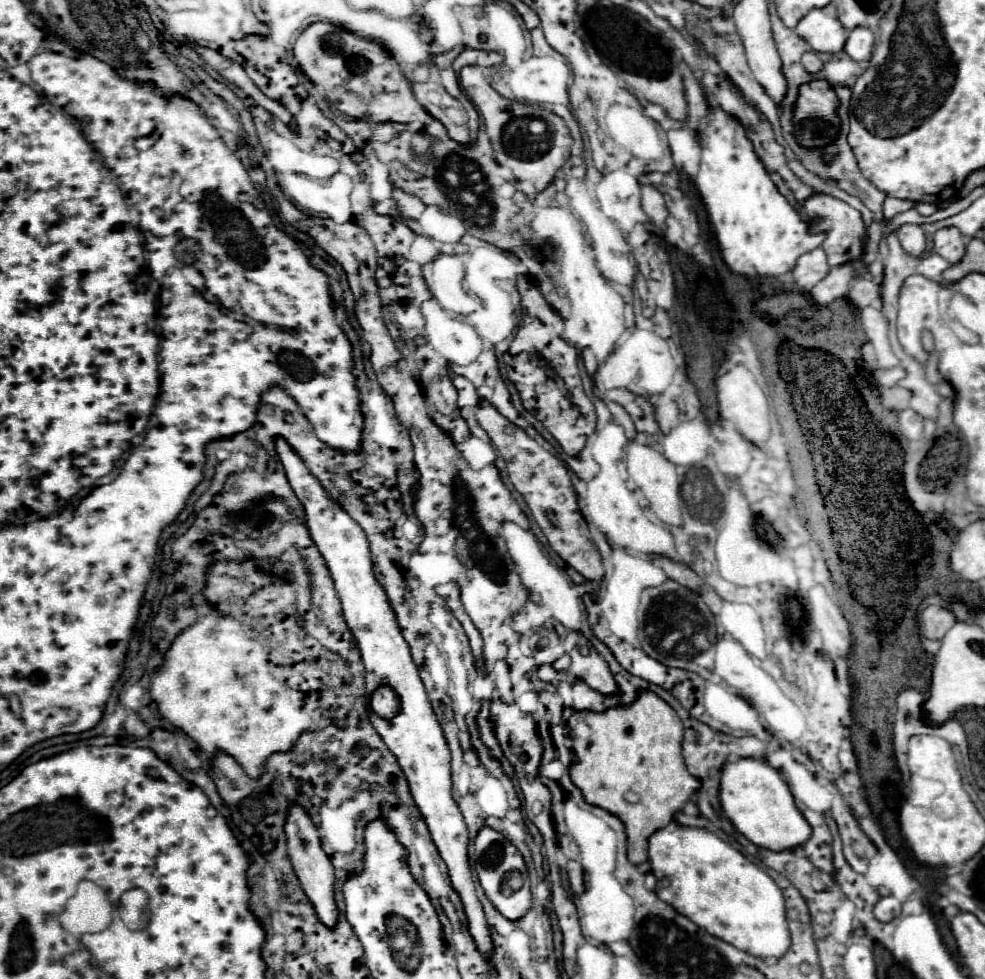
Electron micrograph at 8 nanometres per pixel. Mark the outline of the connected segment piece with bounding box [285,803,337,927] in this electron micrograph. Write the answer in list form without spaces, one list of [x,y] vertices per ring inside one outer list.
[[[299,803],[289,805],[287,819],[285,819],[285,837],[287,837],[287,853],[289,853],[289,859],[293,863],[297,877],[301,881],[303,891],[311,899],[319,919],[323,923],[327,923],[329,927],[333,927],[337,923],[337,907],[335,907],[335,899],[333,899],[333,885],[335,885],[333,865],[331,865],[327,853],[321,849],[321,837],[319,837],[315,823],[311,821],[307,809]]]

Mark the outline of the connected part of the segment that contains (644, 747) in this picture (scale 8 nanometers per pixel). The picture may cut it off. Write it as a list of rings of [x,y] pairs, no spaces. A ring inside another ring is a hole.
[[[643,691],[639,693],[637,701],[629,707],[619,707],[605,711],[603,715],[591,711],[575,711],[569,719],[569,737],[575,761],[569,769],[573,783],[583,791],[587,803],[603,807],[623,819],[627,837],[629,837],[629,861],[631,863],[645,863],[647,861],[647,839],[657,831],[673,823],[677,811],[683,811],[685,803],[695,797],[701,789],[701,781],[693,777],[681,755],[681,741],[683,741],[683,723],[679,715],[655,693]],[[627,793],[635,793],[637,801],[627,801]]]

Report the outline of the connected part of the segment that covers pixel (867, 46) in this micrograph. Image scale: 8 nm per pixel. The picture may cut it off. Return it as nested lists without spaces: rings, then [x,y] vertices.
[[[855,27],[849,31],[847,43],[845,43],[845,53],[855,59],[855,61],[869,61],[871,59],[871,51],[875,45],[875,37],[869,29],[865,27]]]

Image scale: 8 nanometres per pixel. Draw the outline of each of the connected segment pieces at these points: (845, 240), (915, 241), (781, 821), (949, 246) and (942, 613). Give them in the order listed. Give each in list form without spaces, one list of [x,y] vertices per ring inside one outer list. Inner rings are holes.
[[[813,193],[811,197],[805,199],[805,203],[801,207],[809,219],[817,219],[817,223],[813,225],[813,231],[827,231],[827,239],[823,241],[821,247],[827,251],[829,265],[843,265],[853,259],[857,261],[863,255],[863,247],[867,241],[867,227],[857,209],[853,209],[845,201],[825,195],[825,193]]]
[[[901,225],[897,229],[897,237],[901,241],[901,247],[913,255],[919,257],[925,251],[925,231],[919,225]]]
[[[739,759],[723,765],[721,791],[723,811],[753,845],[771,851],[789,851],[803,845],[811,837],[811,825],[795,807],[793,795],[781,773],[757,759]]]
[[[955,227],[939,229],[933,235],[933,239],[935,239],[935,253],[945,257],[951,265],[955,265],[963,259],[965,247],[967,247],[967,237],[963,237],[959,233],[959,229],[955,229]]]
[[[927,605],[925,609],[921,609],[917,619],[919,619],[921,633],[933,641],[943,639],[943,635],[957,623],[957,617],[953,611],[937,605]]]

